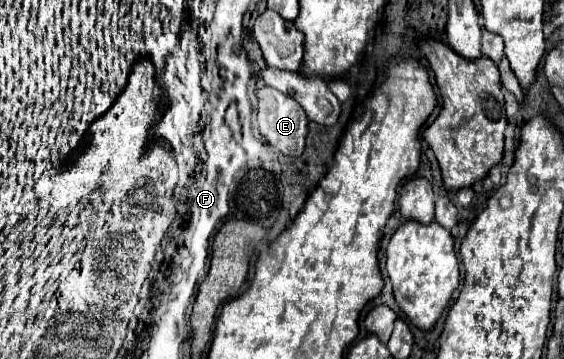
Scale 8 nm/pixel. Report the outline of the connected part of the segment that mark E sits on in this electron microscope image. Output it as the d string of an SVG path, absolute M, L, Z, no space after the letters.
M263 86L257 92L257 96L259 96L259 116L257 116L257 120L259 120L261 136L285 156L301 156L303 150L305 150L305 138L309 134L309 120L307 120L305 110L291 96L283 94L275 88L269 88L269 86Z

